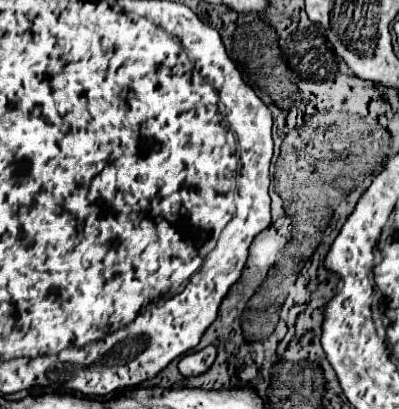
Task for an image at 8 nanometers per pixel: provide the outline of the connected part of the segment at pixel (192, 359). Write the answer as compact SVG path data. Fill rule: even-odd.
M211 344L199 352L183 356L179 362L179 370L183 376L199 376L211 368L215 356L217 356L217 348Z

